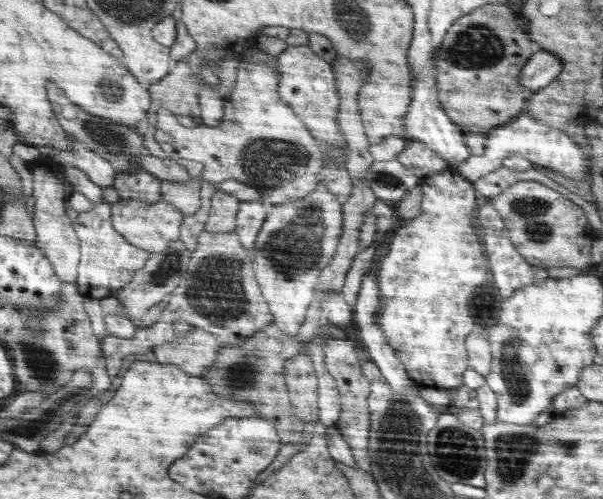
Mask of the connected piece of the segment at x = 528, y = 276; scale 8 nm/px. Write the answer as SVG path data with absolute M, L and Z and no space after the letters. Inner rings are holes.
M508 231L483 232L483 243L490 258L491 277L501 297L509 297L521 286L541 283L548 278L548 271L531 265L508 238Z

